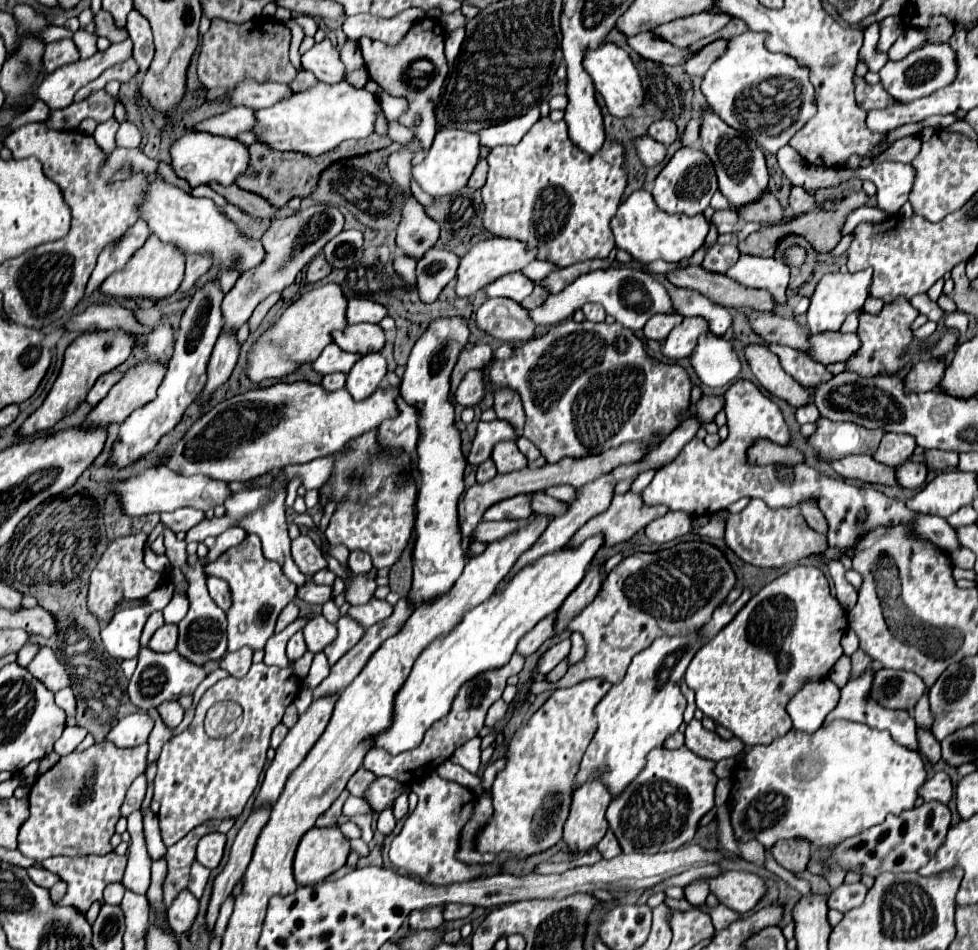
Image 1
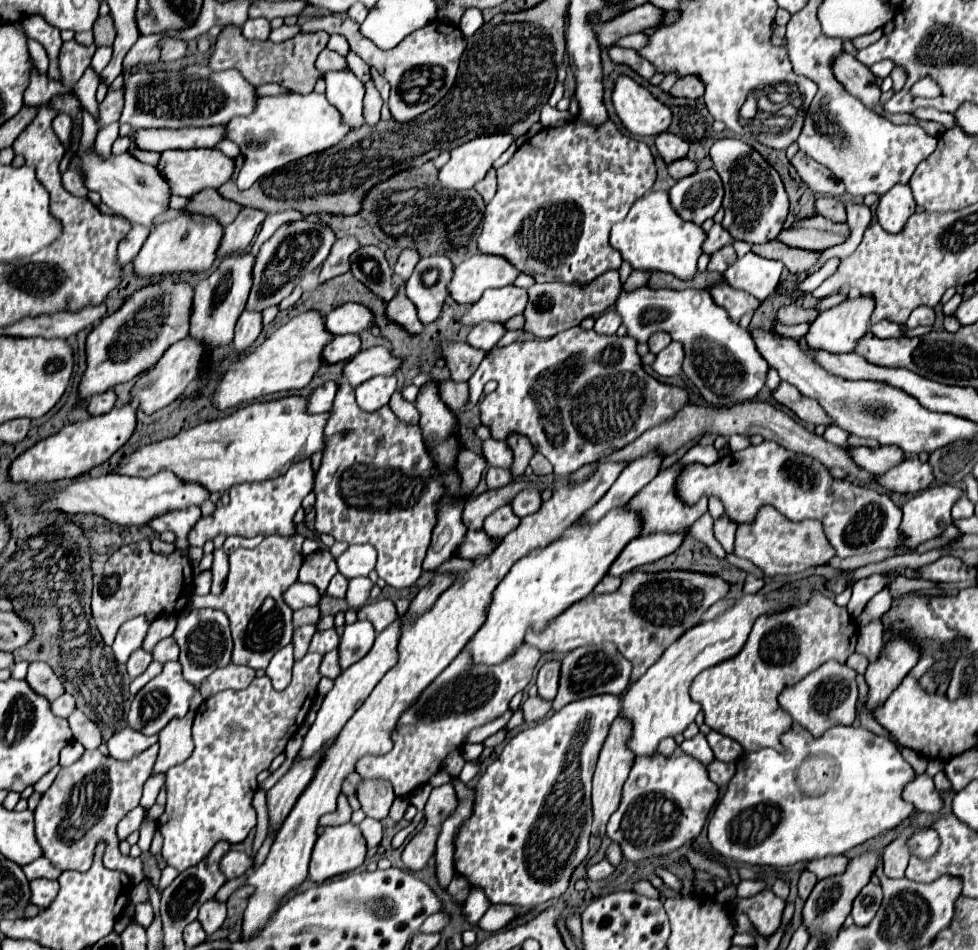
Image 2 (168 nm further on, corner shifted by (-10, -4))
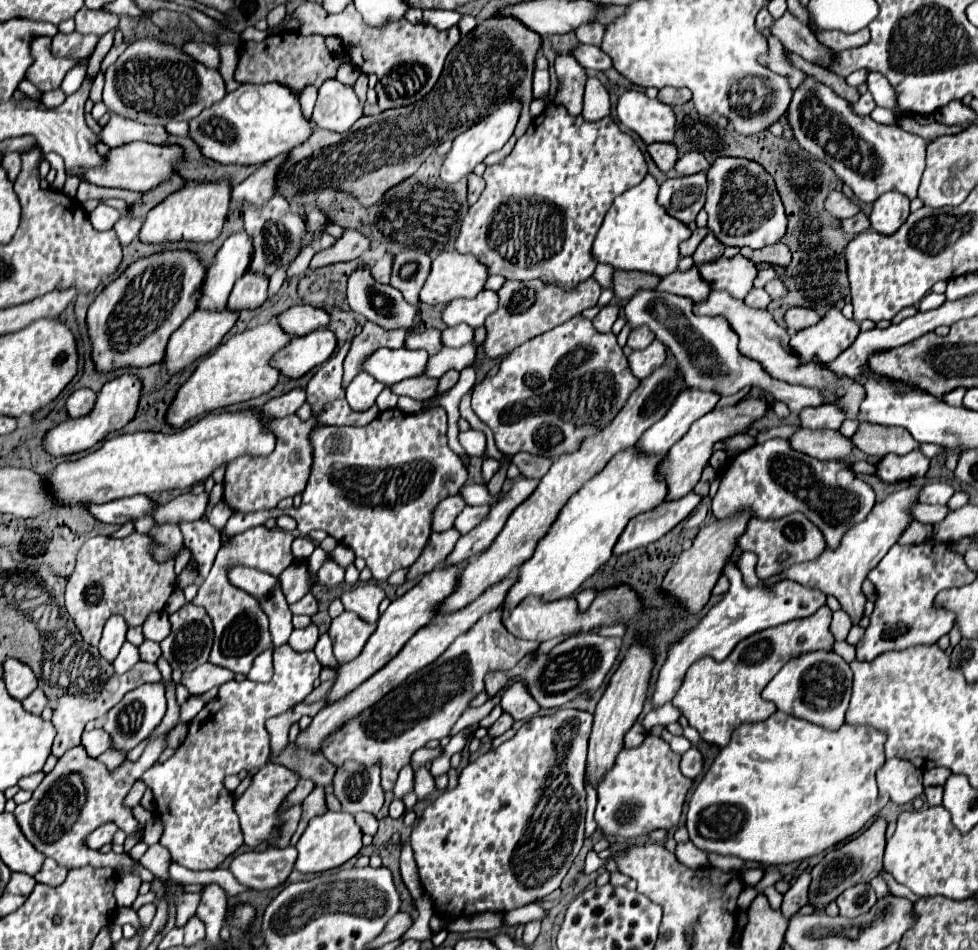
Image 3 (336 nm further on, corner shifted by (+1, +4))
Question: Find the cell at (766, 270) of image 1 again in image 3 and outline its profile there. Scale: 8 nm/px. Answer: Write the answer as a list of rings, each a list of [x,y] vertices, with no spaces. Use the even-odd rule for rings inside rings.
[[[741,254],[701,264],[699,272],[705,280],[713,282],[713,290],[727,290],[737,300],[743,300],[751,292],[757,278],[757,266]]]

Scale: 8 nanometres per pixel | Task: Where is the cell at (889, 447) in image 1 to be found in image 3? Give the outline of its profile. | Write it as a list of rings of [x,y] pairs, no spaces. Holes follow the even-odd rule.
[[[801,428],[789,440],[795,450],[819,460],[845,460],[855,450],[853,440],[843,436],[839,430]]]

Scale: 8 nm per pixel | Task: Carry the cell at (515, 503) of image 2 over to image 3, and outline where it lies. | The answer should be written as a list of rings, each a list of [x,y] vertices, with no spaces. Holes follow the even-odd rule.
[[[467,484],[465,488],[459,490],[459,494],[467,500],[467,504],[487,504],[487,506],[493,506],[495,502],[499,502],[505,496],[505,492],[489,494],[485,484]]]

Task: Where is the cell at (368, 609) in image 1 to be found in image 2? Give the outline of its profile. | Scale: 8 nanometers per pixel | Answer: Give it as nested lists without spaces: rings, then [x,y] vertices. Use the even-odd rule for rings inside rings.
[[[376,600],[368,602],[358,610],[358,620],[368,620],[376,628],[376,632],[382,632],[386,626],[390,626],[398,618],[396,608],[392,600]]]

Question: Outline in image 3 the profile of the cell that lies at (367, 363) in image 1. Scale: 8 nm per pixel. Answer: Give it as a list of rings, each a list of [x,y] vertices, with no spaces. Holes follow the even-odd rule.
[[[359,372],[359,376],[355,376],[355,380],[351,380],[351,384],[347,386],[347,402],[357,412],[369,410],[383,388],[385,384],[379,384],[367,372]]]

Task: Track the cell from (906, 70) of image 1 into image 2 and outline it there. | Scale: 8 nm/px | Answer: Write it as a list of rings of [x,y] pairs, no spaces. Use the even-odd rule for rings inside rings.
[[[920,80],[914,86],[914,94],[922,98],[934,98],[938,96],[938,84],[934,84],[934,80]]]

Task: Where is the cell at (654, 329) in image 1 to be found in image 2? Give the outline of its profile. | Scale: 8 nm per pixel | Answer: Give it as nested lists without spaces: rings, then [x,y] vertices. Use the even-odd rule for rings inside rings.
[[[656,332],[654,336],[650,336],[648,340],[648,348],[652,354],[658,354],[660,350],[664,350],[668,344],[670,344],[670,336],[666,336],[666,332]]]

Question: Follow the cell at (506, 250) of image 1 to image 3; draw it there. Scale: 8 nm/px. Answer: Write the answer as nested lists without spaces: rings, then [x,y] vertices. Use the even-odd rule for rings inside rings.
[[[447,250],[433,260],[431,274],[429,274],[425,286],[421,288],[419,298],[421,298],[421,302],[427,302],[427,304],[447,304],[447,302],[461,298],[461,296],[473,298],[475,294],[479,294],[485,288],[487,278],[489,278],[487,266],[479,264],[479,260],[475,260],[475,256],[459,254],[455,250]]]

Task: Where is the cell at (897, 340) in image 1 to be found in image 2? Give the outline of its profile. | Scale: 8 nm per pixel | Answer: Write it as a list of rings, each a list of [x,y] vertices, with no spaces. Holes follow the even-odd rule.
[[[916,308],[912,314],[910,314],[910,320],[908,320],[908,328],[916,328],[916,326],[930,326],[934,322],[934,310],[932,308]]]

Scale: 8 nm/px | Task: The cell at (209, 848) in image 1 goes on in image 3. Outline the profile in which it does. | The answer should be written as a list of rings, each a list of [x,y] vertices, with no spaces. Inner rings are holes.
[[[289,844],[287,848],[267,848],[251,850],[231,858],[229,872],[247,888],[269,890],[283,884],[297,858],[297,848]]]

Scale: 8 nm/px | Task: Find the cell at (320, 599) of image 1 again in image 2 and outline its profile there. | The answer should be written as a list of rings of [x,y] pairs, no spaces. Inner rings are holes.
[[[302,582],[292,584],[292,586],[282,594],[282,598],[286,600],[286,604],[288,604],[292,610],[298,610],[298,608],[304,608],[304,606],[316,606],[316,604],[320,602],[318,590],[316,590],[316,588],[310,588],[310,584],[302,584]]]

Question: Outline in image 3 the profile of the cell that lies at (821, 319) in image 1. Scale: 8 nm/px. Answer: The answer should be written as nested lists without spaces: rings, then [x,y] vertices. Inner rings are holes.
[[[831,306],[821,316],[819,324],[799,330],[799,334],[795,332],[789,346],[803,362],[809,362],[813,356],[817,356],[819,362],[831,362],[851,346],[857,334],[859,324],[845,318],[837,306]]]

